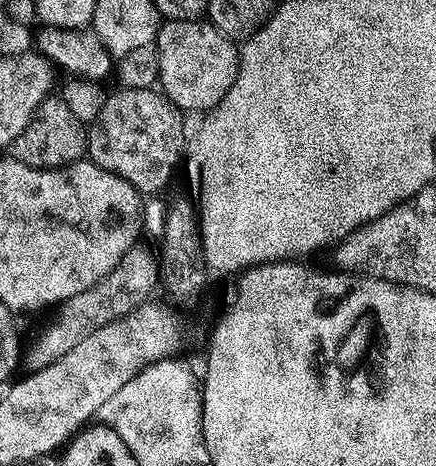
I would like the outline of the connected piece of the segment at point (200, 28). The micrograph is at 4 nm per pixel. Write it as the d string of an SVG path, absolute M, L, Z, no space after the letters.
M164 20L157 34L159 53L159 87L182 113L211 110L223 97L227 89L235 85L239 47L234 40L227 38L208 21Z

